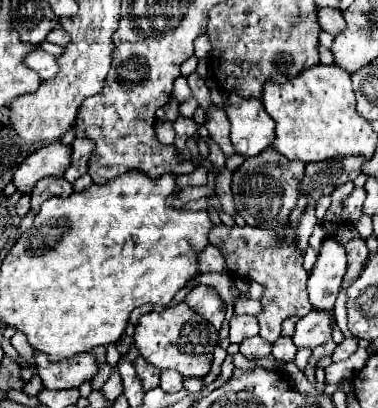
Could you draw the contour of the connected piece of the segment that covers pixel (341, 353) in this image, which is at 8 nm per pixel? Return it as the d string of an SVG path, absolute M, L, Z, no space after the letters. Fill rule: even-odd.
M354 337L354 339L344 339L342 343L336 345L336 349L334 349L334 353L332 353L332 361L334 361L334 363L344 361L344 359L348 359L352 353L356 353L356 349L358 349L358 339L356 339L356 337Z

